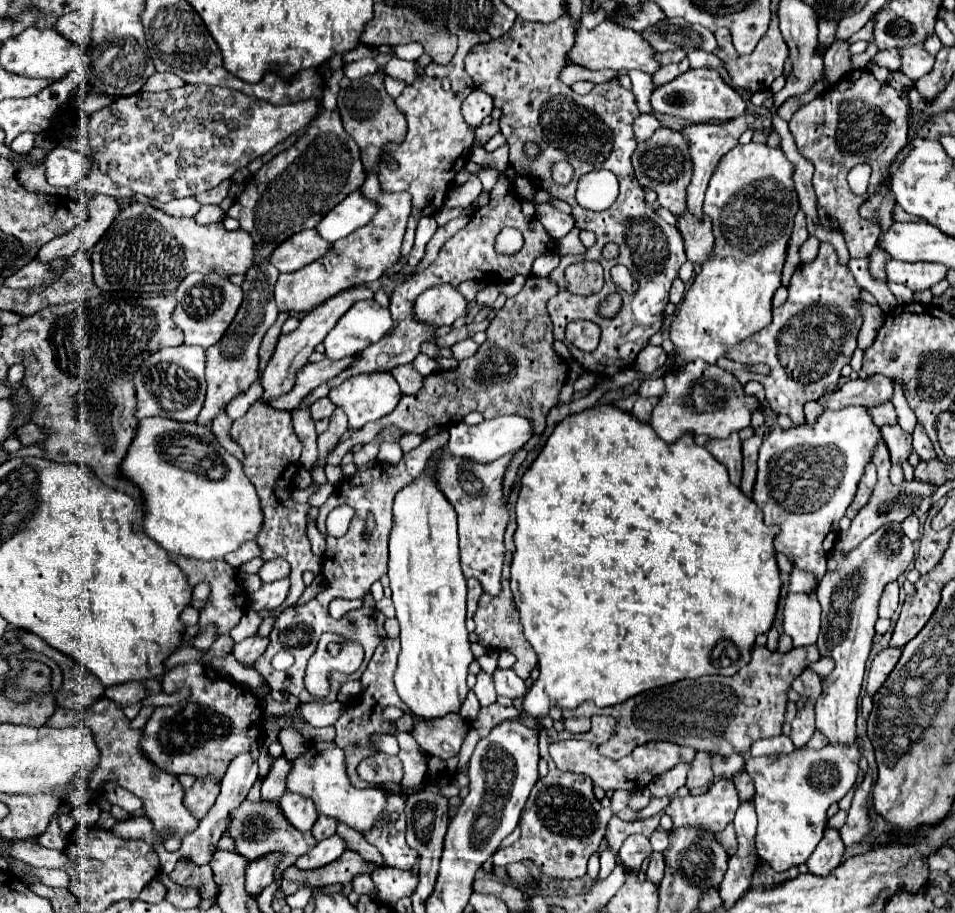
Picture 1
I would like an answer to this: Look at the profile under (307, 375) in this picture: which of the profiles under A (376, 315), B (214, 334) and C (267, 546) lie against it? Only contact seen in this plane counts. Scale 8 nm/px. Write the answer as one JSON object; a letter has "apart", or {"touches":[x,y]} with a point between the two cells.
{"A":{"touches":[341,357]},"B":"apart","C":{"touches":[279,409]}}

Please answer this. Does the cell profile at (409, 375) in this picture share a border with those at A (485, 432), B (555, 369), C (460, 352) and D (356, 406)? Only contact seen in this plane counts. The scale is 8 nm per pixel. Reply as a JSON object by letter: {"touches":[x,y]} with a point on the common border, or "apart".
{"A":"apart","B":{"touches":[415,391]},"C":"apart","D":{"touches":[396,381]}}

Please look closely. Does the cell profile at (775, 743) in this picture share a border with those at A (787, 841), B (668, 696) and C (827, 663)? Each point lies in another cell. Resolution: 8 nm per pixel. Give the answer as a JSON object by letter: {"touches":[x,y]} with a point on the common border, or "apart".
{"A":{"touches":[770,756]},"B":{"touches":[762,738]},"C":"apart"}

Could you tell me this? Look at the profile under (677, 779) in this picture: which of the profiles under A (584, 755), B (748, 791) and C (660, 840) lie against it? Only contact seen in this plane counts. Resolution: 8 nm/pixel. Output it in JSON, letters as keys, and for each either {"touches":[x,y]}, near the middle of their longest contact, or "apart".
{"A":{"touches":[668,770]},"B":"apart","C":"apart"}

